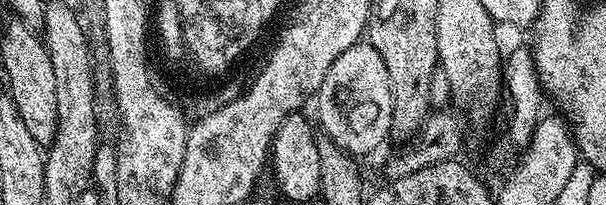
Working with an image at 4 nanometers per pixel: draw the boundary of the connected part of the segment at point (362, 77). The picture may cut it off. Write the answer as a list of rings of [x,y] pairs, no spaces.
[[[359,42],[344,50],[344,54],[332,62],[332,70],[328,70],[316,97],[316,124],[325,139],[331,140],[343,152],[361,158],[365,152],[376,151],[388,140],[393,101],[384,58],[380,58],[369,42]]]

